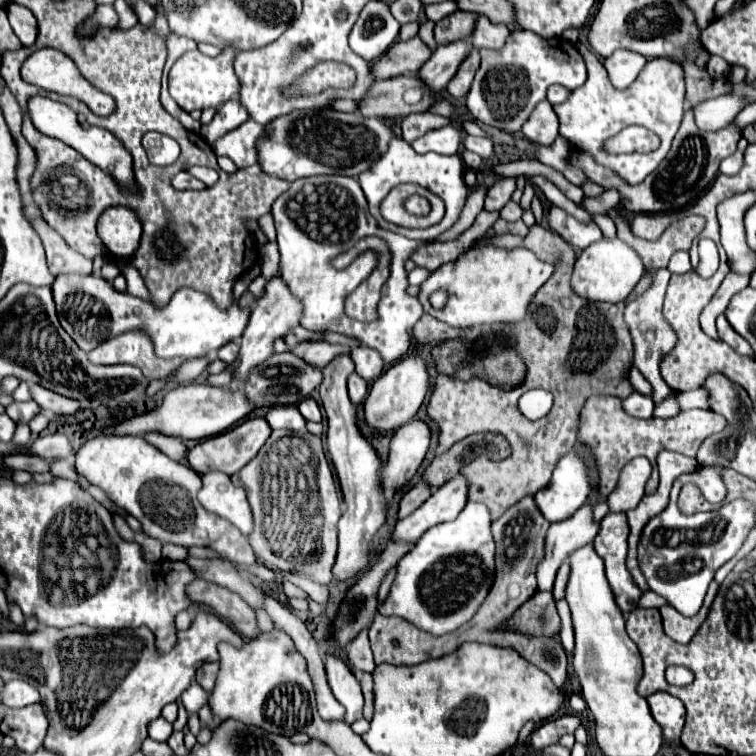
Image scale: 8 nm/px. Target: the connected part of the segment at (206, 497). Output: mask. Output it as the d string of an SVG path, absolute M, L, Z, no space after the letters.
M221 471L205 473L199 501L207 511L231 521L241 533L249 535L253 531L253 515L245 491L243 487L235 487L229 475Z

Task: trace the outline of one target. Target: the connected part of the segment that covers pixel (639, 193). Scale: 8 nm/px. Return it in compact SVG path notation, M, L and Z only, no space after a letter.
M685 113L683 123L673 139L671 151L661 161L661 165L653 173L649 173L645 181L641 181L639 185L625 185L625 181L621 181L617 173L613 173L611 169L605 169L603 165L597 165L593 157L589 157L589 153L573 153L571 163L603 189L617 189L621 195L621 205L629 213L641 213L641 211L643 213L675 213L679 209L693 205L707 191L711 181L717 177L719 163L727 155L735 153L739 139L741 139L741 131L733 123L717 133L707 133L695 125L693 113Z

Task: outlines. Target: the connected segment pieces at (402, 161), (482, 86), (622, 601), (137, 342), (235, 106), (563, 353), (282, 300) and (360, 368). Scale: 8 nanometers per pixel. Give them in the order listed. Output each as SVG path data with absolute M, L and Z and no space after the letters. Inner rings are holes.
M395 137L389 145L389 151L385 153L385 157L381 157L377 163L373 163L365 173L359 175L359 185L369 201L369 211L373 213L373 217L377 219L377 223L383 227L383 229L389 229L389 231L395 231L395 233L401 233L409 239L419 239L423 243L431 243L439 233L447 231L459 217L463 205L465 205L465 199L467 199L467 185L463 181L463 161L459 155L437 155L437 153L425 153L425 155L417 155L415 149L411 149L411 145L401 139L401 137ZM403 183L415 183L415 185L423 185L425 189L429 189L433 195L441 197L443 203L445 203L445 215L443 219L437 223L437 225L431 225L427 229L409 229L409 227L399 227L395 223L389 223L381 217L379 213L379 205L383 201L383 197L387 197L387 193L397 187L397 185L403 185Z
M513 29L503 49L481 49L479 53L481 65L465 97L465 105L473 117L507 133L521 131L521 127L529 119L529 113L535 109L539 101L545 99L549 85L557 83L573 91L581 87L587 79L583 57L577 53L573 43L561 37L543 39L525 29Z
M607 513L599 523L599 533L593 539L593 547L599 557L605 561L605 575L613 589L617 607L623 613L629 613L637 607L641 597L639 587L635 585L631 573L625 567L627 557L627 515L625 513Z
M129 331L125 335L101 343L89 353L89 361L93 365L137 365L149 379L167 377L169 373L173 373L173 369L183 363L183 359L159 359L153 353L151 341L143 331Z
M233 97L233 99L229 99L227 103L223 103L223 105L217 109L213 121L211 121L209 125L203 125L199 133L201 133L201 137L205 137L205 139L213 145L219 137L223 137L225 133L237 129L237 127L239 127L241 123L245 123L247 119L249 119L247 109L239 103L237 97Z
M533 225L525 237L525 247L531 249L541 261L555 265L549 281L537 291L525 325L521 323L519 327L509 327L513 331L511 343L527 365L525 381L511 391L503 391L479 379L453 381L449 377L437 377L433 381L433 393L427 405L427 417L439 427L437 445L441 451L447 451L453 447L453 443L475 433L501 433L509 441L511 455L507 459L489 459L489 469L481 469L477 465L461 469L469 481L467 501L485 503L493 521L497 521L511 505L537 493L549 483L557 459L571 451L573 443L577 441L579 411L589 395L605 393L625 399L633 393L627 379L627 369L633 365L633 339L629 337L629 329L623 321L627 301L611 305L575 297L569 285L575 265L575 251L551 229ZM535 387L551 391L555 405L543 419L529 421L519 413L517 399Z
M277 273L275 277L271 277L265 285L265 291L263 295L257 299L253 311L251 311L251 317L249 317L249 323L243 331L243 337L241 337L241 351L239 351L239 357L227 365L225 371L231 371L235 377L233 381L229 383L229 391L239 391L245 377L249 375L249 371L263 363L269 355L273 355L273 343L277 339L283 339L287 337L301 321L301 315L303 315L303 303L289 291L287 283L281 279L281 273Z
M357 347L351 351L351 357L355 361L355 373L359 377L363 377L365 381L375 381L381 371L383 371L383 359L381 355L377 355L375 349L371 347Z

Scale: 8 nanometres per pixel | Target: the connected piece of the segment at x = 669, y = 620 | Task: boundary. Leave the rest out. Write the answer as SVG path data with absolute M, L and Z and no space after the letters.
M711 581L709 591L707 591L707 595L705 595L705 601L703 601L699 613L693 615L693 617L681 615L681 613L679 613L675 607L671 607L671 605L662 606L659 611L665 633L671 635L671 637L675 637L675 641L679 641L679 643L689 643L691 637L693 637L693 635L697 633L697 629L701 627L701 623L705 621L707 611L709 611L709 607L711 607L711 603L713 603L713 599L715 599L717 595L717 587L719 587L717 581Z

